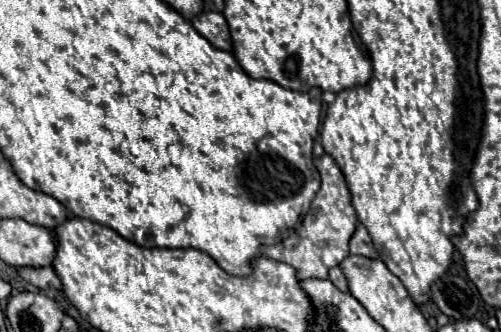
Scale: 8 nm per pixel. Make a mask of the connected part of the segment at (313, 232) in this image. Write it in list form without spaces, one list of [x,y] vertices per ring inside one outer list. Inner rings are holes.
[[[323,154],[313,164],[321,174],[321,188],[315,194],[311,202],[311,210],[309,214],[305,214],[301,228],[293,230],[291,236],[281,240],[279,244],[259,248],[261,256],[293,266],[297,270],[299,280],[327,278],[329,268],[337,266],[343,258],[349,256],[349,238],[353,236],[355,226],[357,226],[357,214],[351,206],[351,192],[347,190],[347,182],[341,170],[337,168],[335,160],[329,154]]]

